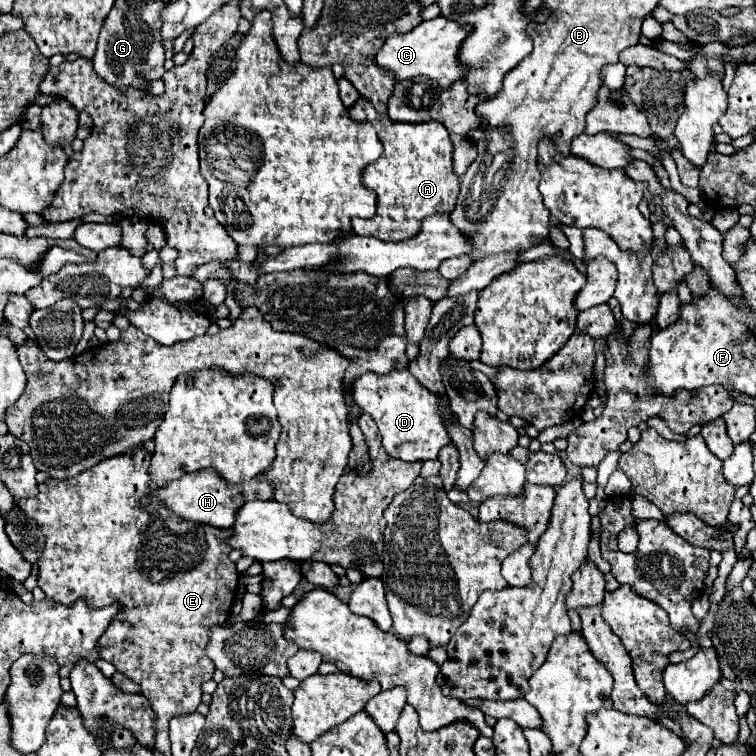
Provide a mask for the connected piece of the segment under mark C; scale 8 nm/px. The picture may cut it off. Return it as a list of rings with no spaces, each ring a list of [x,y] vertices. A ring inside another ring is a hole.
[[[436,17],[432,21],[422,21],[408,33],[392,33],[376,53],[376,63],[394,73],[396,81],[406,81],[418,75],[424,75],[436,81],[440,87],[448,87],[464,75],[462,67],[456,67],[456,51],[460,43],[468,35],[468,27],[460,23],[452,23],[444,17]]]

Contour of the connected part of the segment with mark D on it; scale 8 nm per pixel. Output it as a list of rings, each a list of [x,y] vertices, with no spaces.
[[[406,369],[392,371],[392,375],[364,373],[354,381],[352,397],[356,405],[376,421],[382,445],[390,457],[410,463],[436,459],[438,451],[452,441],[440,415],[440,397],[432,395],[432,391],[424,391]]]

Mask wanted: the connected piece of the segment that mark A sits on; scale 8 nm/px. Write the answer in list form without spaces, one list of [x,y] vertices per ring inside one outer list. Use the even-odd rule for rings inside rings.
[[[360,99],[356,105],[352,105],[348,109],[350,117],[358,123],[372,123],[378,139],[384,145],[384,153],[382,157],[372,163],[370,167],[364,169],[364,185],[370,187],[376,197],[378,197],[378,209],[376,215],[372,219],[352,219],[352,229],[354,235],[368,235],[368,237],[376,237],[380,241],[404,241],[414,237],[420,227],[424,217],[432,215],[432,213],[452,213],[454,201],[456,201],[456,191],[460,187],[460,179],[452,169],[452,141],[450,135],[446,131],[446,127],[438,121],[428,121],[428,123],[392,123],[392,119],[388,119],[388,115],[378,113],[372,103],[368,103],[366,99]]]

